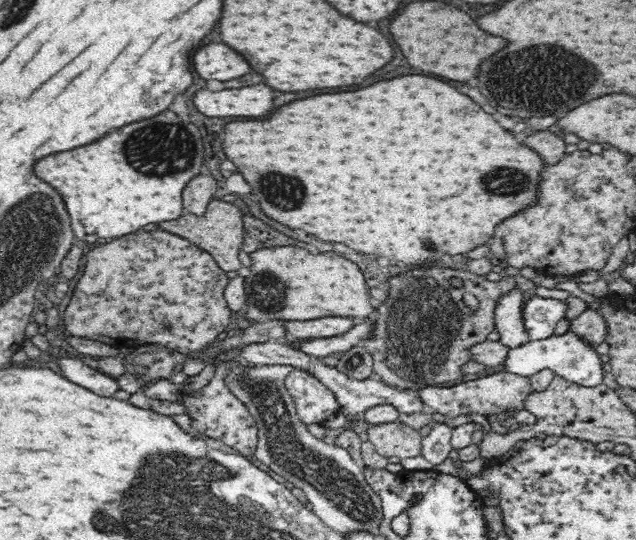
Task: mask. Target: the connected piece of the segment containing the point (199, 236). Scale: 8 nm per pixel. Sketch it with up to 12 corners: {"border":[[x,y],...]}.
{"border":[[210,200],[160,229],[186,238],[222,271],[241,271],[242,212]]}

